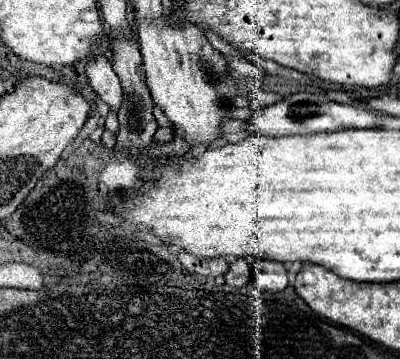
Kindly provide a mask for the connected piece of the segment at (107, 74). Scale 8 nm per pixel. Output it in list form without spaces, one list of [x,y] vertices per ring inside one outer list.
[[[101,54],[91,58],[87,64],[87,78],[93,86],[93,90],[99,94],[99,98],[109,106],[111,112],[119,112],[121,104],[123,104],[123,88],[121,82],[117,78],[117,74],[113,72],[111,64],[107,58],[103,58]]]

